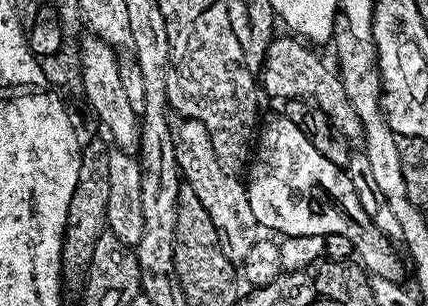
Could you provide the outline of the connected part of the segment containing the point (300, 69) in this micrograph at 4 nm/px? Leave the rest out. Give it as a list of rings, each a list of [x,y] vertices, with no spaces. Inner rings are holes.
[[[291,35],[289,37],[276,36],[268,51],[261,68],[262,90],[282,101],[302,100],[313,104],[323,111],[328,121],[344,135],[351,143],[360,142],[363,138],[363,127],[353,104],[349,101],[341,76],[334,69],[329,69],[302,40]]]

